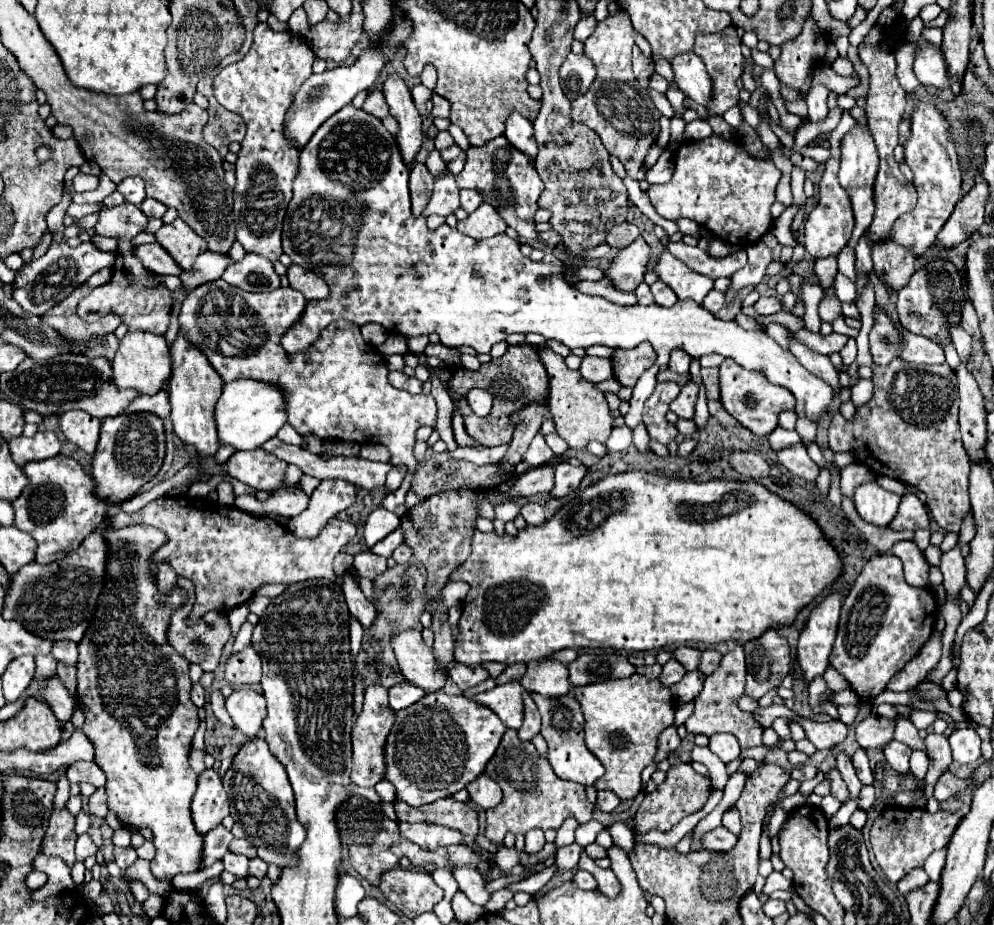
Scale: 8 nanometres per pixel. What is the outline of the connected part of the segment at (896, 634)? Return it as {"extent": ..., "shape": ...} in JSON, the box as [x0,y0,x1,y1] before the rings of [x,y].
{"extent":[830,554,938,700],"shape":[[[886,554],[874,556],[842,604],[830,666],[848,680],[862,700],[872,700],[886,688],[888,680],[920,652],[932,634],[936,614],[938,602],[932,590],[906,584],[900,558]]]}

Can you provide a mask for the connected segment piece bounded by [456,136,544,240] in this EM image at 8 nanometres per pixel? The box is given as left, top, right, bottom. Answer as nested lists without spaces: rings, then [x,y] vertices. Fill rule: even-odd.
[[[498,136],[496,140],[486,142],[484,146],[470,146],[466,152],[466,166],[460,174],[456,174],[458,188],[476,190],[484,202],[492,204],[498,214],[506,220],[510,228],[514,228],[524,240],[538,240],[534,214],[538,210],[538,198],[544,190],[544,182],[540,180],[534,158],[516,150],[506,136]]]

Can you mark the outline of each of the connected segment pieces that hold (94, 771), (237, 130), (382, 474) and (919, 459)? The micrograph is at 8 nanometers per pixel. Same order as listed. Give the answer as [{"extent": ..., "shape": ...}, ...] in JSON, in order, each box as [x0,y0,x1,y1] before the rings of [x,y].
[{"extent":[68,762,106,788],"shape":[[[76,762],[68,768],[68,778],[86,778],[96,788],[106,784],[104,772],[98,768],[96,762]]]},{"extent":[198,74,246,160],"shape":[[[212,74],[198,82],[198,92],[204,94],[208,98],[208,102],[210,102],[210,106],[208,106],[210,120],[204,126],[202,134],[204,134],[206,144],[214,146],[220,152],[220,158],[224,160],[224,156],[228,152],[228,146],[232,142],[242,142],[244,140],[246,124],[244,124],[244,120],[238,114],[228,112],[226,108],[222,108],[216,102],[214,94],[210,94],[210,90],[212,90]]]},{"extent":[262,438,392,490],"shape":[[[272,438],[272,440],[264,442],[262,444],[262,450],[278,456],[286,464],[298,466],[304,474],[314,476],[318,480],[324,480],[324,478],[346,478],[346,480],[352,480],[352,484],[356,484],[358,488],[368,488],[368,490],[370,488],[382,488],[384,482],[386,482],[386,474],[392,468],[392,465],[389,463],[370,462],[370,460],[364,460],[364,458],[344,458],[344,456],[338,456],[338,458],[322,458],[322,456],[316,456],[316,454],[304,450],[304,448],[288,446],[288,444],[280,442],[278,438]]]},{"extent":[828,358,970,532],"shape":[[[894,358],[890,364],[880,366],[872,362],[872,382],[874,394],[870,402],[856,408],[852,420],[846,420],[840,410],[832,414],[828,430],[828,446],[834,452],[848,452],[856,462],[866,464],[874,474],[896,478],[916,486],[926,496],[926,506],[930,516],[948,532],[960,532],[962,518],[970,510],[968,500],[968,472],[970,460],[962,446],[960,428],[958,428],[958,404],[956,404],[956,376],[948,364],[926,366],[926,364],[908,364],[900,358]]]}]

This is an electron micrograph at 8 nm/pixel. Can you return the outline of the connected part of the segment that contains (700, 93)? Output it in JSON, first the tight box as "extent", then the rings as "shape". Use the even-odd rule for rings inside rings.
{"extent":[672,52,712,106],"shape":[[[692,52],[676,54],[672,58],[672,72],[674,72],[676,86],[688,98],[696,100],[702,106],[708,104],[708,96],[712,94],[712,80],[704,72],[704,64],[696,54]]]}

